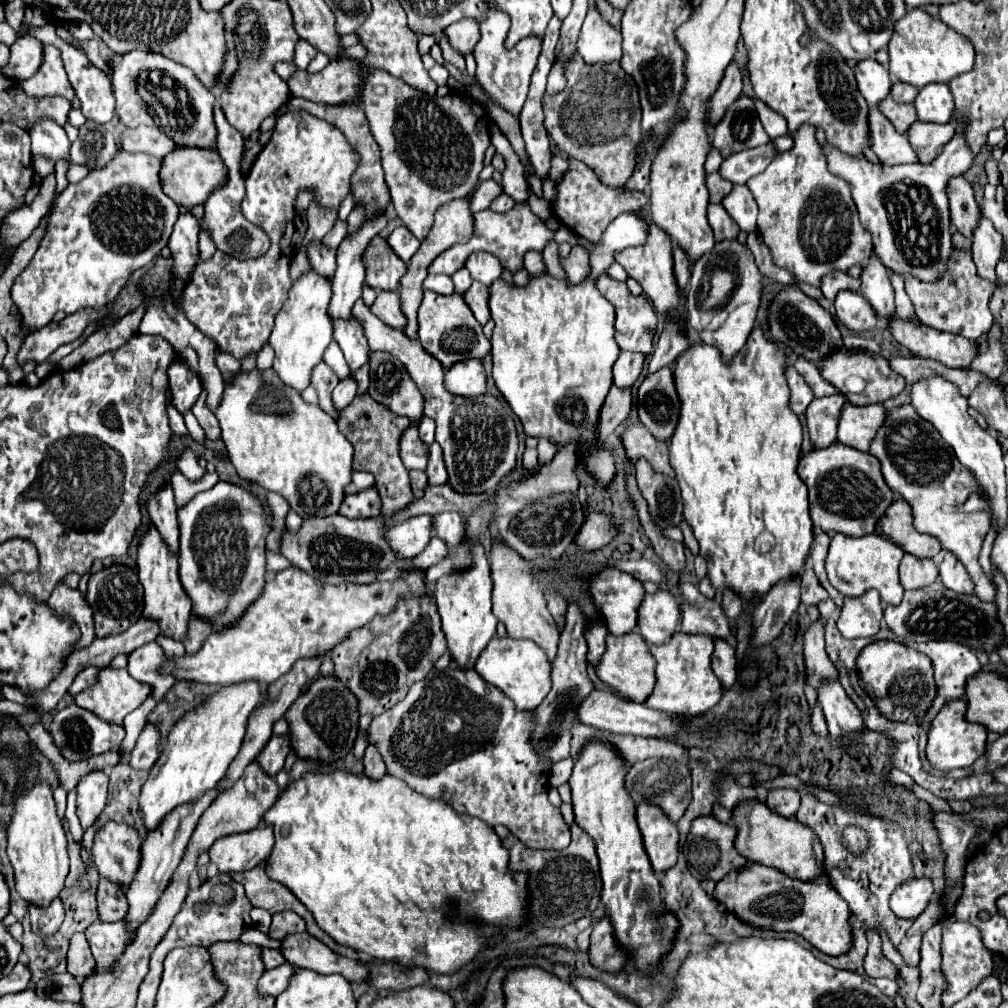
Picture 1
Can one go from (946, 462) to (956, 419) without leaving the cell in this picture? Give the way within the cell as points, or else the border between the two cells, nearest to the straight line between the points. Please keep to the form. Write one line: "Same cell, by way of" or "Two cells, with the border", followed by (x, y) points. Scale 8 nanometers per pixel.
Two cells, with the border (927, 423), (931, 423), (937, 428), (938, 435), (941, 435), (942, 439), (953, 448), (954, 455), (957, 456), (962, 467), (965, 467), (972, 474)

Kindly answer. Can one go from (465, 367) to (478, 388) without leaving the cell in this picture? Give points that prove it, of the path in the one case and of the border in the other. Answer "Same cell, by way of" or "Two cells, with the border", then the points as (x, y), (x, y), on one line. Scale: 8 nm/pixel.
Same cell, by way of (474, 377)

